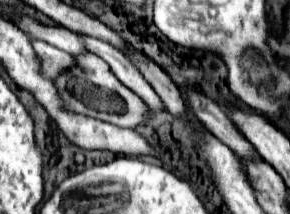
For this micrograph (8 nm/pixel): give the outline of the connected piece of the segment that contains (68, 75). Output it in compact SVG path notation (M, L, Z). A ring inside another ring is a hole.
M83 52L73 58L77 60L77 64L73 64L73 68L67 68L53 80L65 110L91 116L121 128L137 128L139 124L145 122L145 116L149 112L147 104L143 104L143 100L135 92L123 86L99 56L93 56L91 52Z

